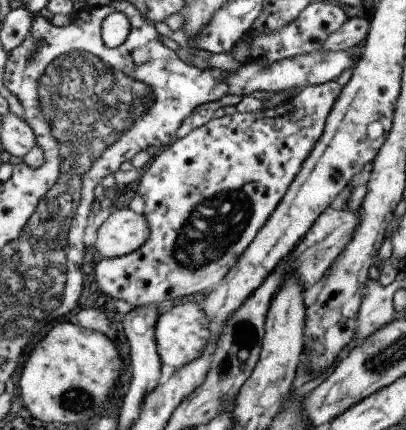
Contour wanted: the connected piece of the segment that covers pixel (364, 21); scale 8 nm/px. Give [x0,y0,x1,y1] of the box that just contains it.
[323,17,369,51]

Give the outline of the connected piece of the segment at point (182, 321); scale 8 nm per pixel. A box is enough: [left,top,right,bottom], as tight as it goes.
[155,302,211,369]

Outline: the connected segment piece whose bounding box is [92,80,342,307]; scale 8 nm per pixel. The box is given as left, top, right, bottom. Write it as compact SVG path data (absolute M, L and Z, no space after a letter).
M330 80L317 86L305 87L295 98L285 100L275 107L251 113L237 112L233 115L224 115L223 117L213 119L211 122L193 130L185 138L178 139L173 144L160 149L146 166L145 176L141 178L137 190L138 194L143 198L143 214L149 220L151 228L150 239L138 251L122 257L106 257L99 261L96 266L93 266L92 271L94 271L97 282L101 284L103 292L107 292L109 296L113 296L115 299L125 300L133 307L139 307L149 306L149 304L161 304L165 300L177 300L177 298L183 298L183 296L189 296L189 294L195 294L195 292L210 292L214 290L218 286L217 283L221 283L227 274L233 270L234 264L239 262L239 259L242 258L247 248L257 238L262 228L266 226L266 223L270 222L270 218L277 210L279 204L282 203L286 192L290 190L291 184L294 183L295 178L301 172L305 160L309 159L313 144L321 136L325 118L327 118L333 102L337 98L337 94L341 92L341 88L342 86L335 80Z

